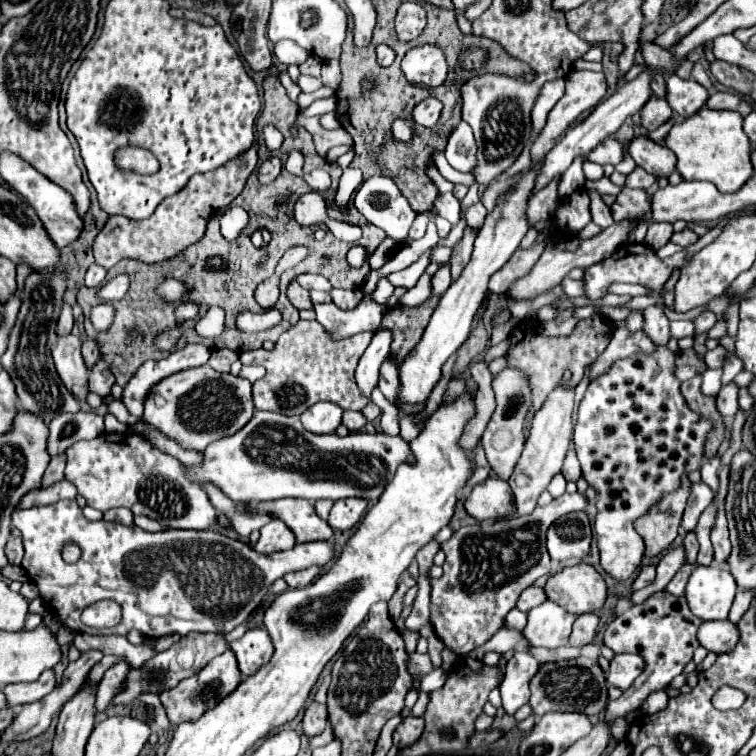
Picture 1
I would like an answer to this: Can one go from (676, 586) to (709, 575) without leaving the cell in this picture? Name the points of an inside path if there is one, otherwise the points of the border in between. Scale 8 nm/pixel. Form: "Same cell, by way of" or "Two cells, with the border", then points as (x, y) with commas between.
Two cells, with the border (684, 597), (684, 591), (689, 576), (693, 573), (693, 570), (696, 568), (696, 565)

